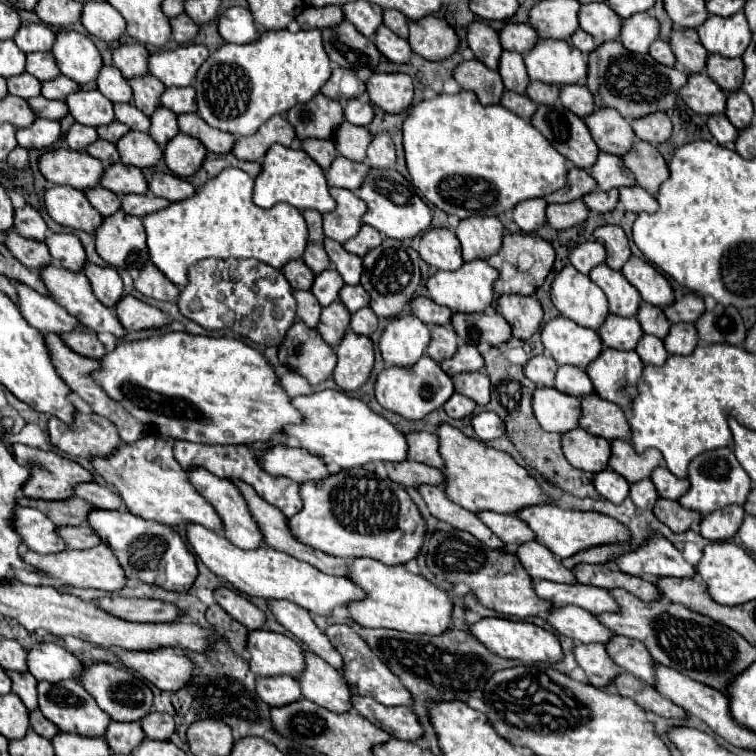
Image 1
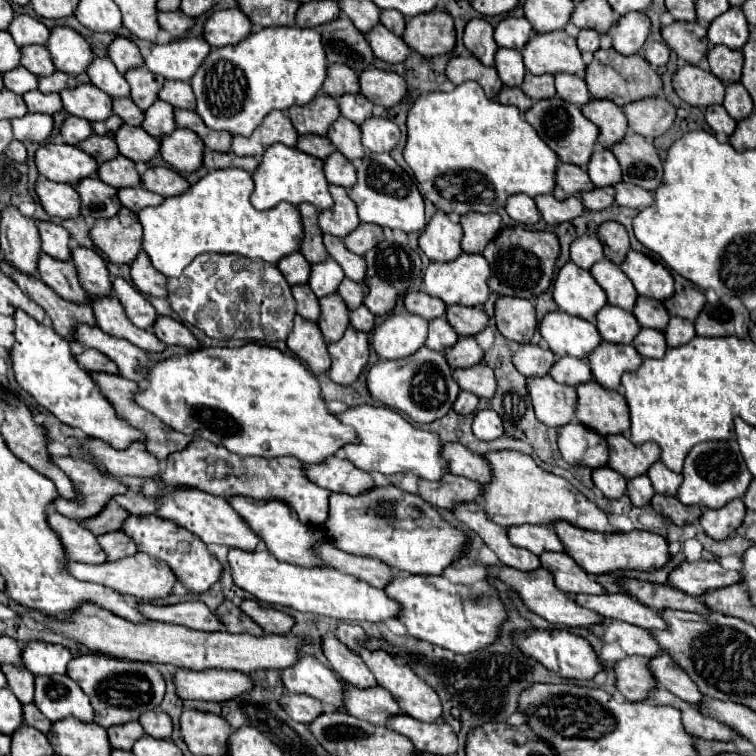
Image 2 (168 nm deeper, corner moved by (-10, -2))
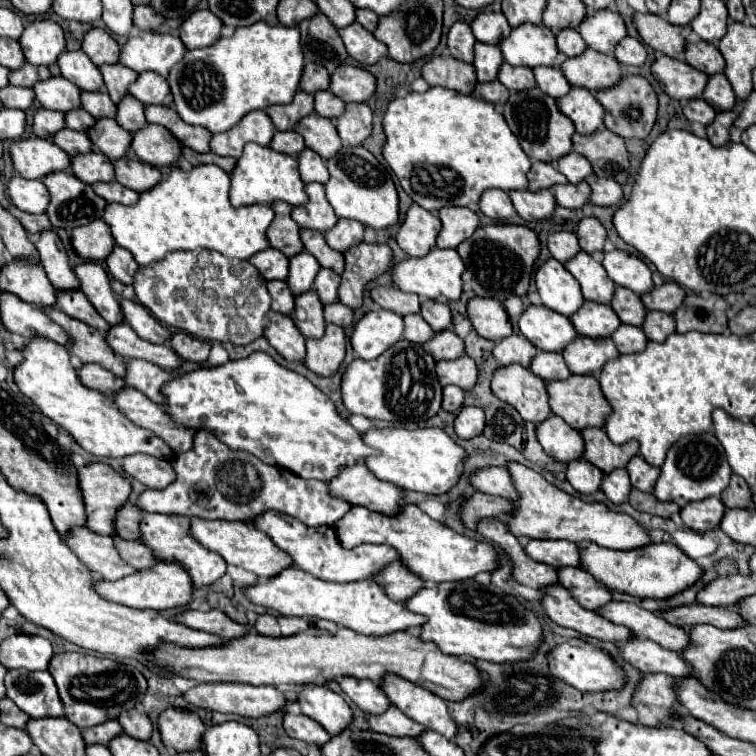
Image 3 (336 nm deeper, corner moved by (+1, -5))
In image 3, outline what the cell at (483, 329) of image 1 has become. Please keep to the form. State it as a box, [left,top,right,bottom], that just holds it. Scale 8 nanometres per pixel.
[420,299,452,331]

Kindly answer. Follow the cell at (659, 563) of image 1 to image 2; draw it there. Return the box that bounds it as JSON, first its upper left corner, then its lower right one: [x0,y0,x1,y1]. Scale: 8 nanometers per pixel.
[669,562,739,596]

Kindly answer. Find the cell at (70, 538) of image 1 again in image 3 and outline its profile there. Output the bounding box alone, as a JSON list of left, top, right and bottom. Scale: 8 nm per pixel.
[116,539,160,569]

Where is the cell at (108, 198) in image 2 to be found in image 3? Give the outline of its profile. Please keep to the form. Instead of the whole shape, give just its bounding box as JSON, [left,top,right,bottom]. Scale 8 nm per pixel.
[42,171,106,229]

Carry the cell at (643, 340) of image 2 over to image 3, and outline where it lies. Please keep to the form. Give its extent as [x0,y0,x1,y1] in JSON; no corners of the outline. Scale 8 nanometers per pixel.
[612,325,648,353]

